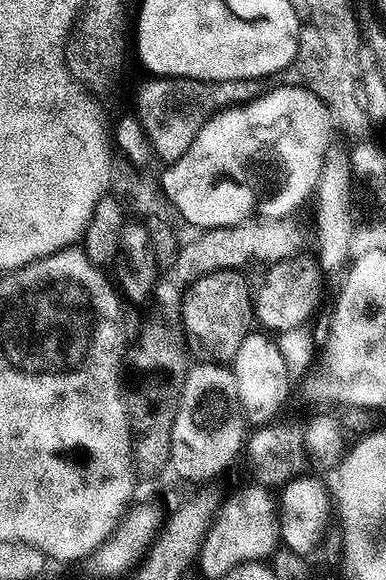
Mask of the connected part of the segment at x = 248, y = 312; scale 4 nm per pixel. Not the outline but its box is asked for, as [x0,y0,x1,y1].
[180,272,254,364]

